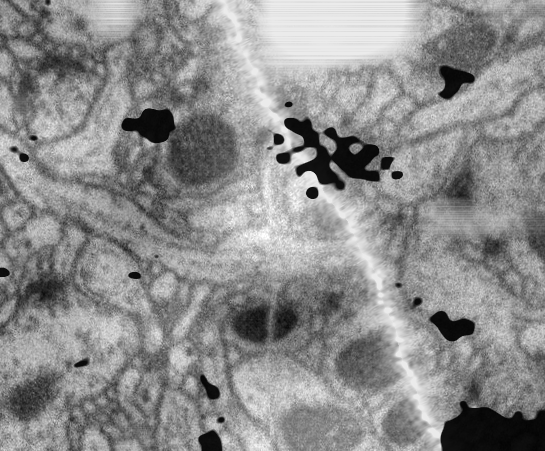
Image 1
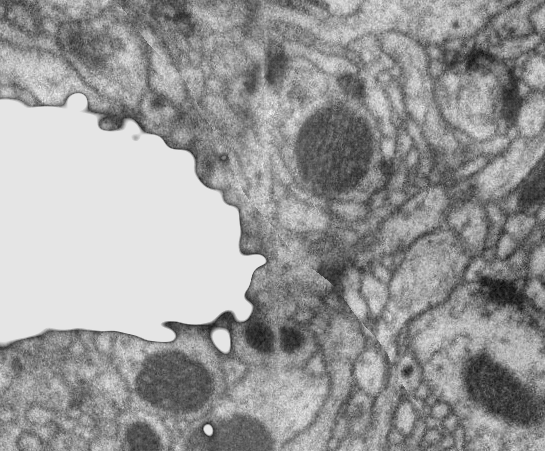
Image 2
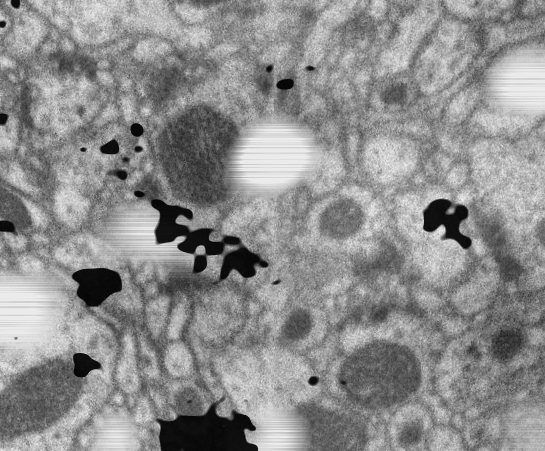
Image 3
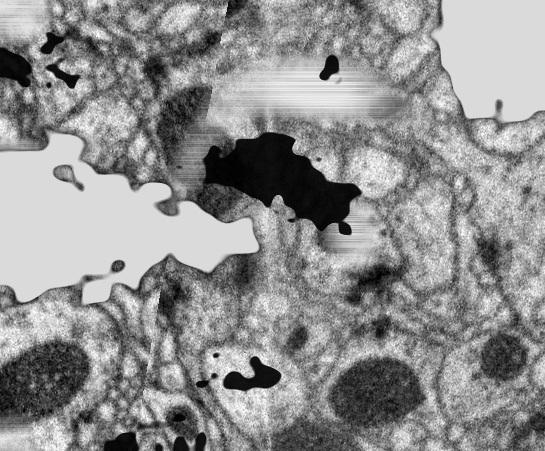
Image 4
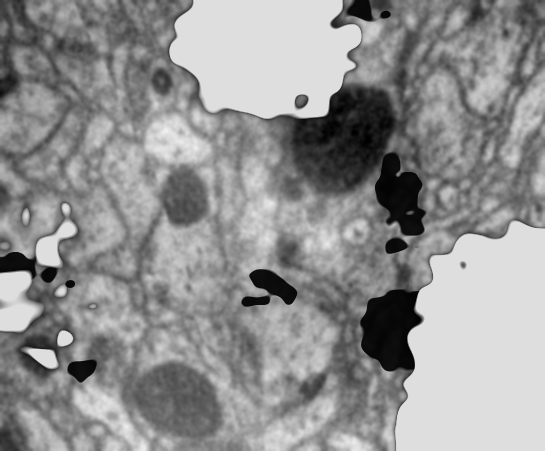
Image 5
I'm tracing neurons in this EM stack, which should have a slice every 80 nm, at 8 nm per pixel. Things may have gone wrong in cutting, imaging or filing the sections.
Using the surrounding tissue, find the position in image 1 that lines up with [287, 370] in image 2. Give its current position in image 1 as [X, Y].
[260, 352]

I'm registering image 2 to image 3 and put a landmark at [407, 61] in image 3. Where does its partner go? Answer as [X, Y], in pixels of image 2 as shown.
[144, 70]

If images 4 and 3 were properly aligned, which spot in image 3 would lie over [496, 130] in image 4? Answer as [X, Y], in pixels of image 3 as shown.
[501, 114]

